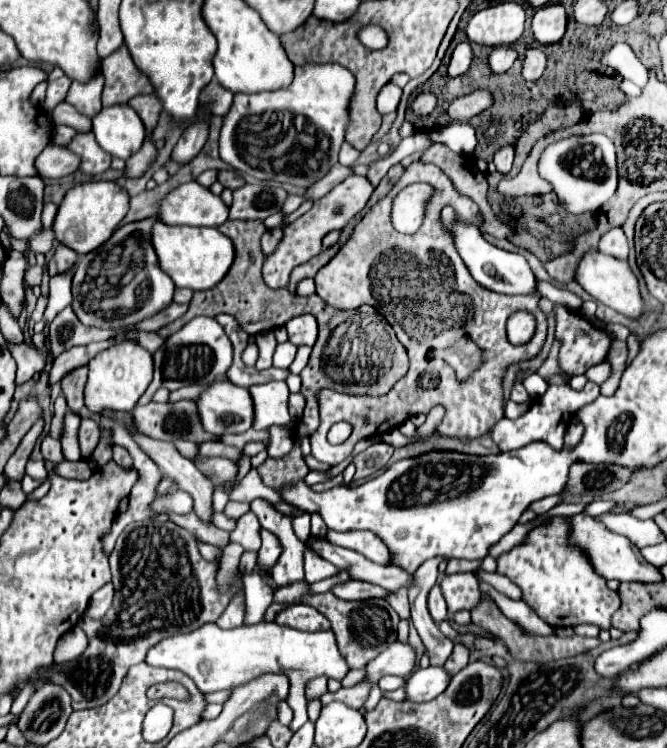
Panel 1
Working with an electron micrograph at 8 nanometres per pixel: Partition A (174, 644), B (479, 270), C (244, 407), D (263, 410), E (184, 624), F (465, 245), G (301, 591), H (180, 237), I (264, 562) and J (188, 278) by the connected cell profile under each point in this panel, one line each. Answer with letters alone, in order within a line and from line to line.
A
B F
C
D
E
G
H J
I

